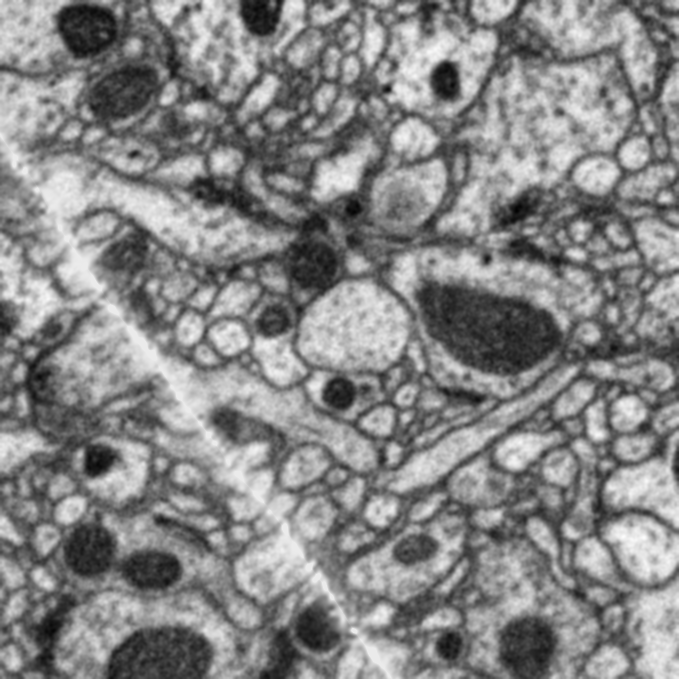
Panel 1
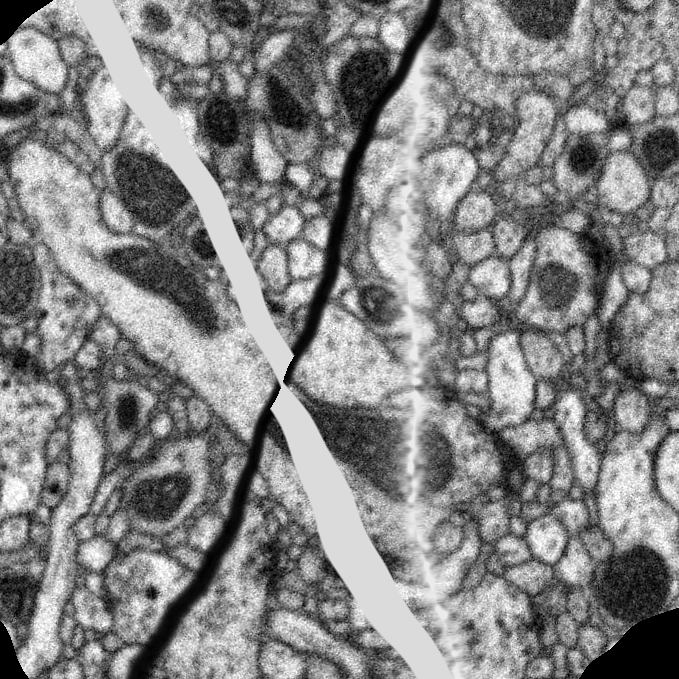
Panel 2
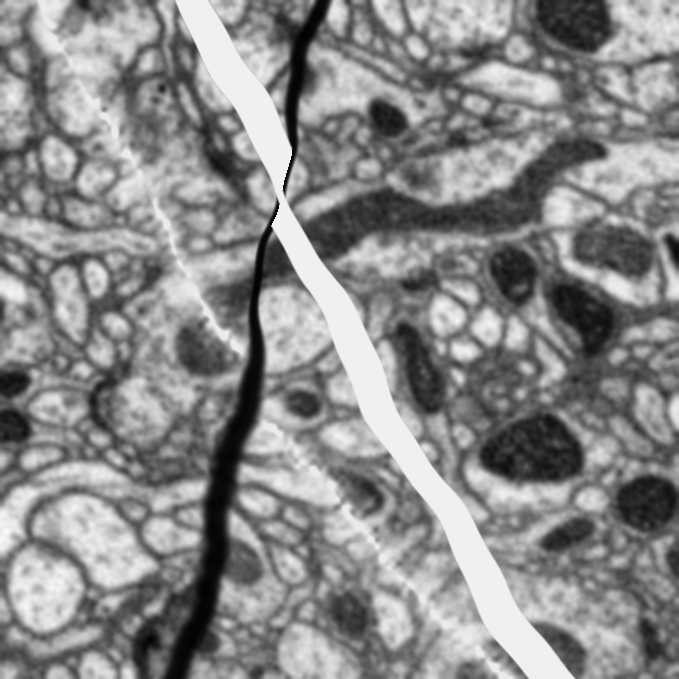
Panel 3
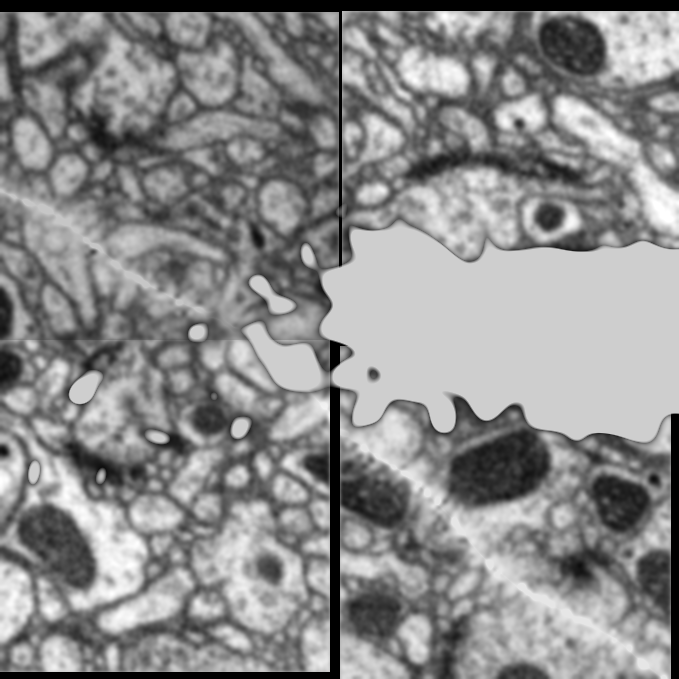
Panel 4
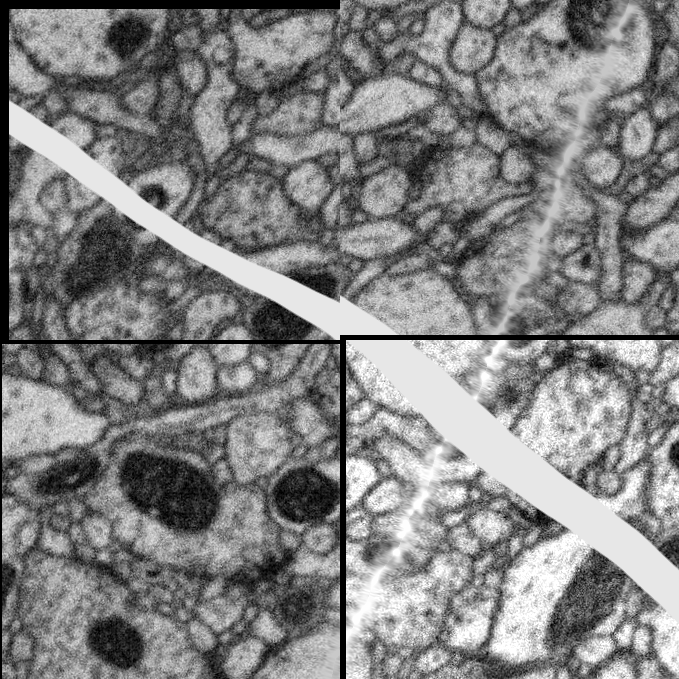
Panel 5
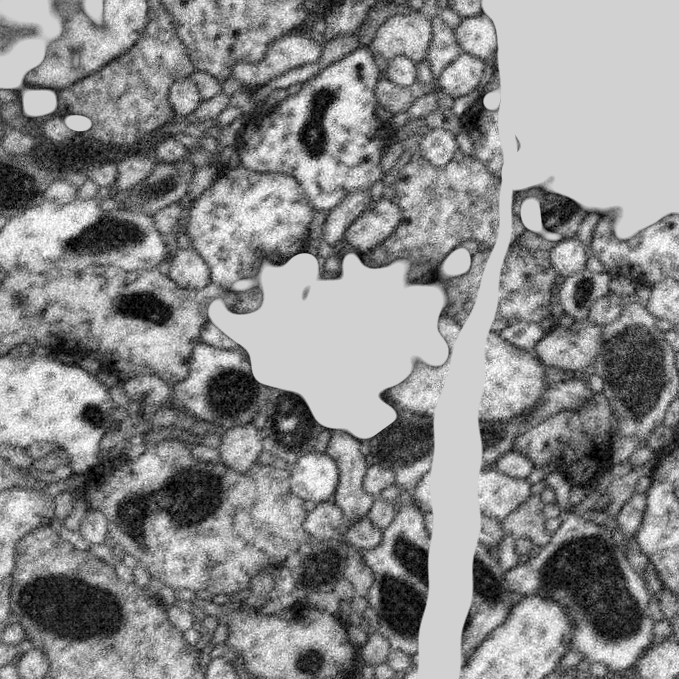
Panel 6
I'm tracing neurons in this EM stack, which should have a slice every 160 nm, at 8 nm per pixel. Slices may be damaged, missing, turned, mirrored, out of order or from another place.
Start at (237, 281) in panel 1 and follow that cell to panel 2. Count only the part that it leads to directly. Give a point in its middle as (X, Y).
(273, 267)

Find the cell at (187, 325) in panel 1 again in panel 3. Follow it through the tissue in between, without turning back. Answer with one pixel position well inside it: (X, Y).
(487, 325)

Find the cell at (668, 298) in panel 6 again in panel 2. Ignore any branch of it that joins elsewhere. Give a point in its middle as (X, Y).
(448, 574)

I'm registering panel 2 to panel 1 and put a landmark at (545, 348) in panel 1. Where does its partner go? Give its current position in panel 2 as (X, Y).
(451, 491)

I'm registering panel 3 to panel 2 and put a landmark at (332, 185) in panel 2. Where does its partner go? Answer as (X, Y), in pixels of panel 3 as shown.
(498, 377)

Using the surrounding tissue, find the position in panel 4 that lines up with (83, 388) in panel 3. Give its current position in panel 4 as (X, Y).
(70, 374)

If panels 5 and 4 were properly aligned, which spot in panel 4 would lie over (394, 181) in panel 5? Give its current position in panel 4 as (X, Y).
(285, 209)

